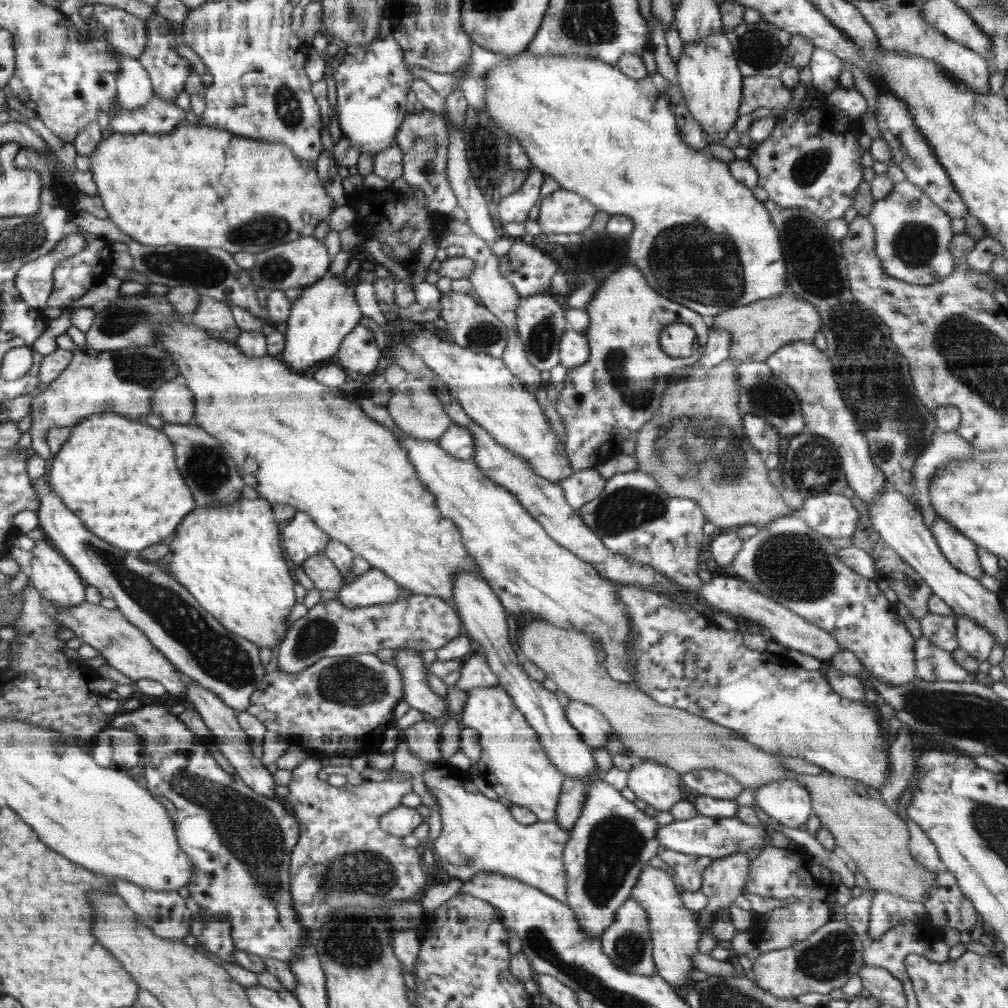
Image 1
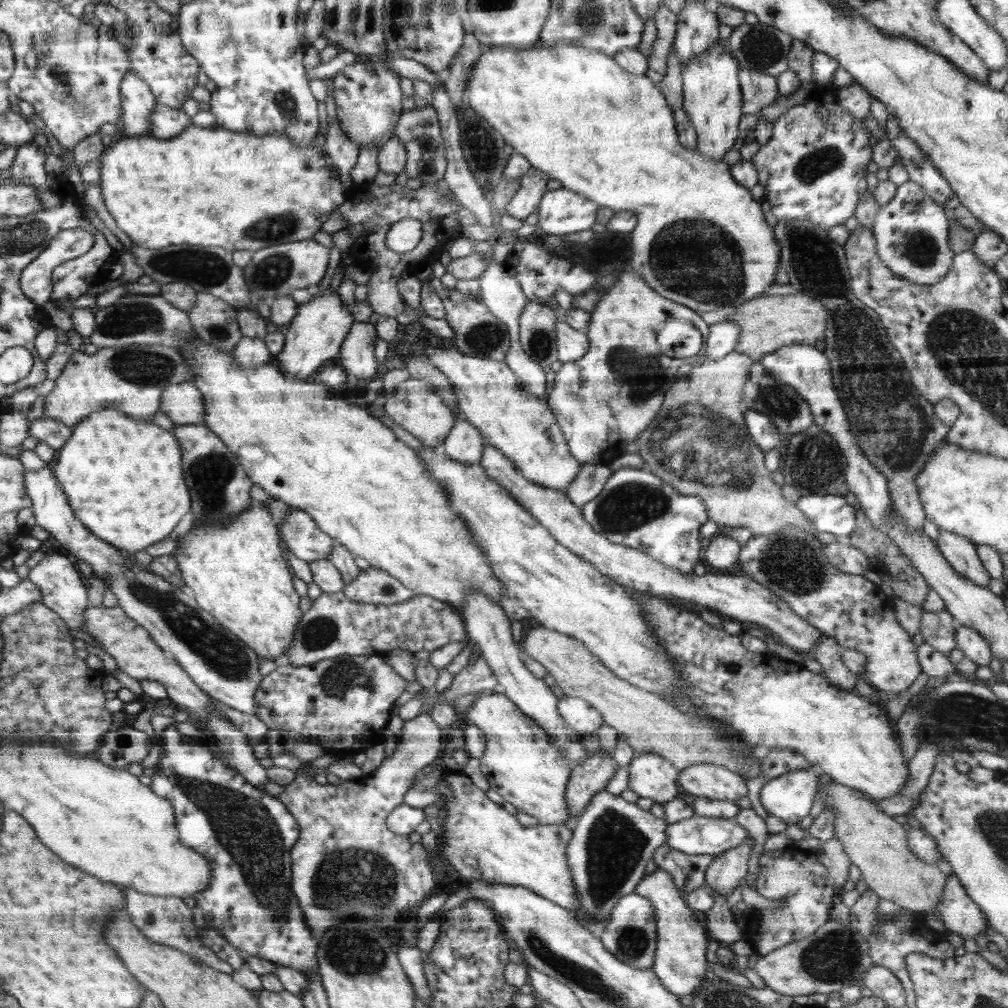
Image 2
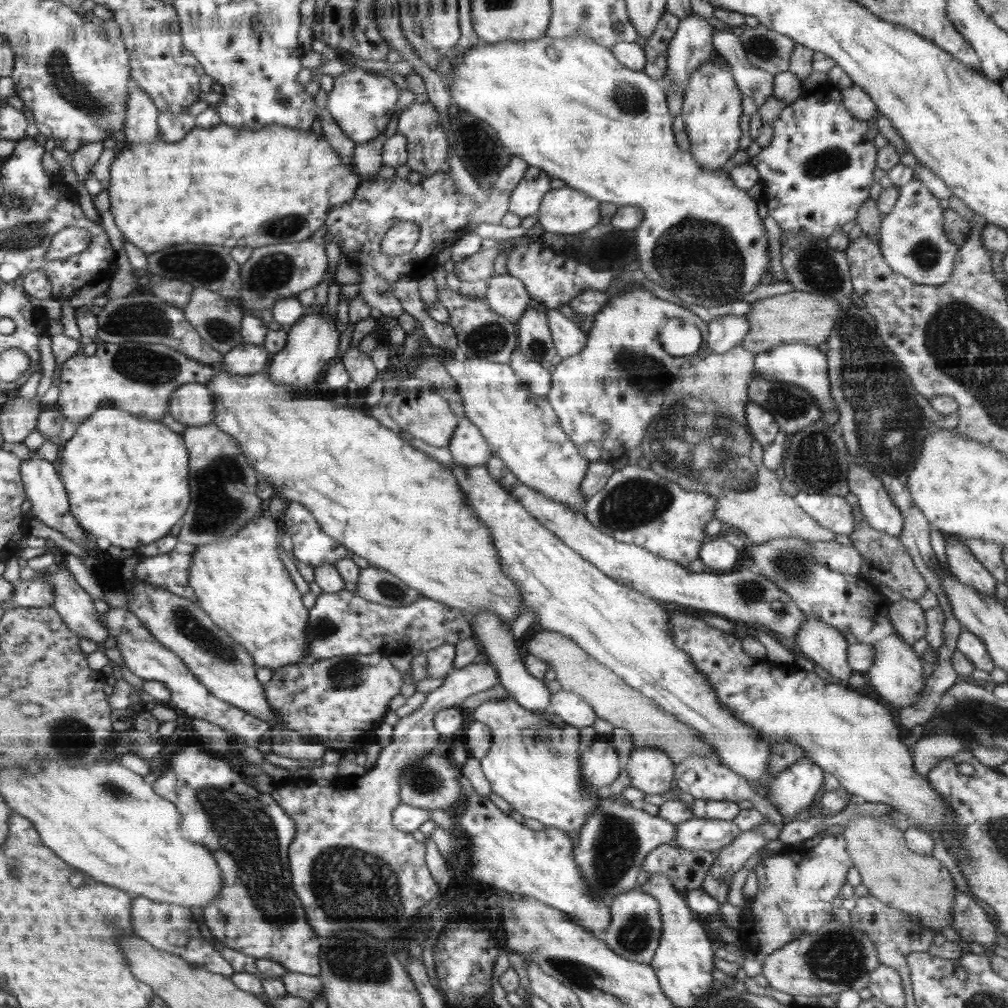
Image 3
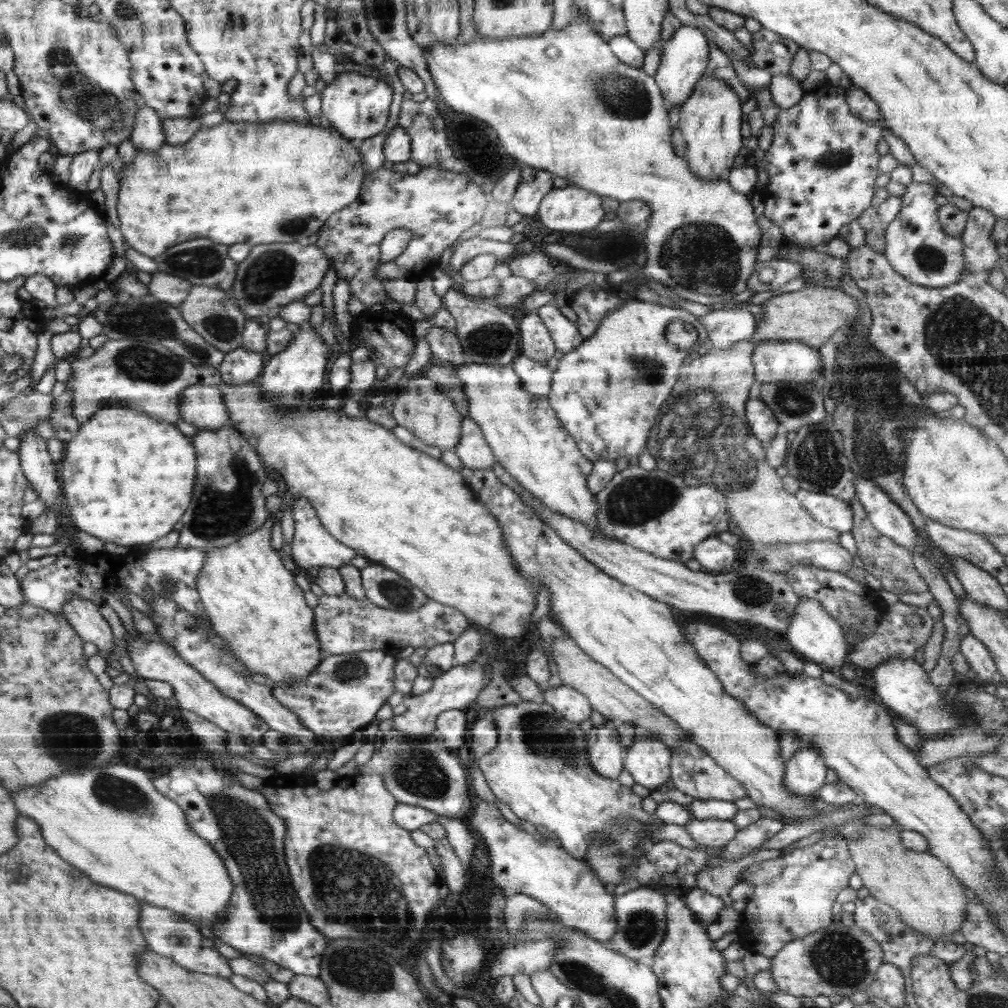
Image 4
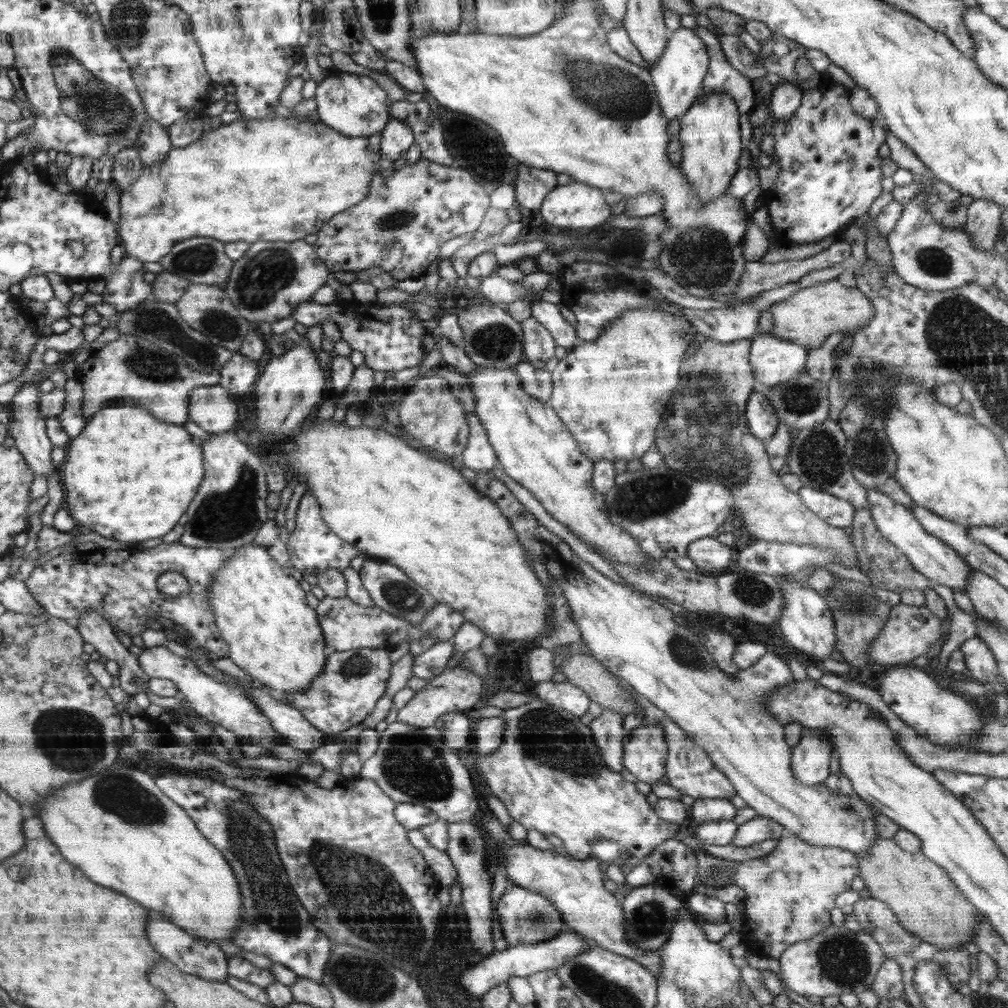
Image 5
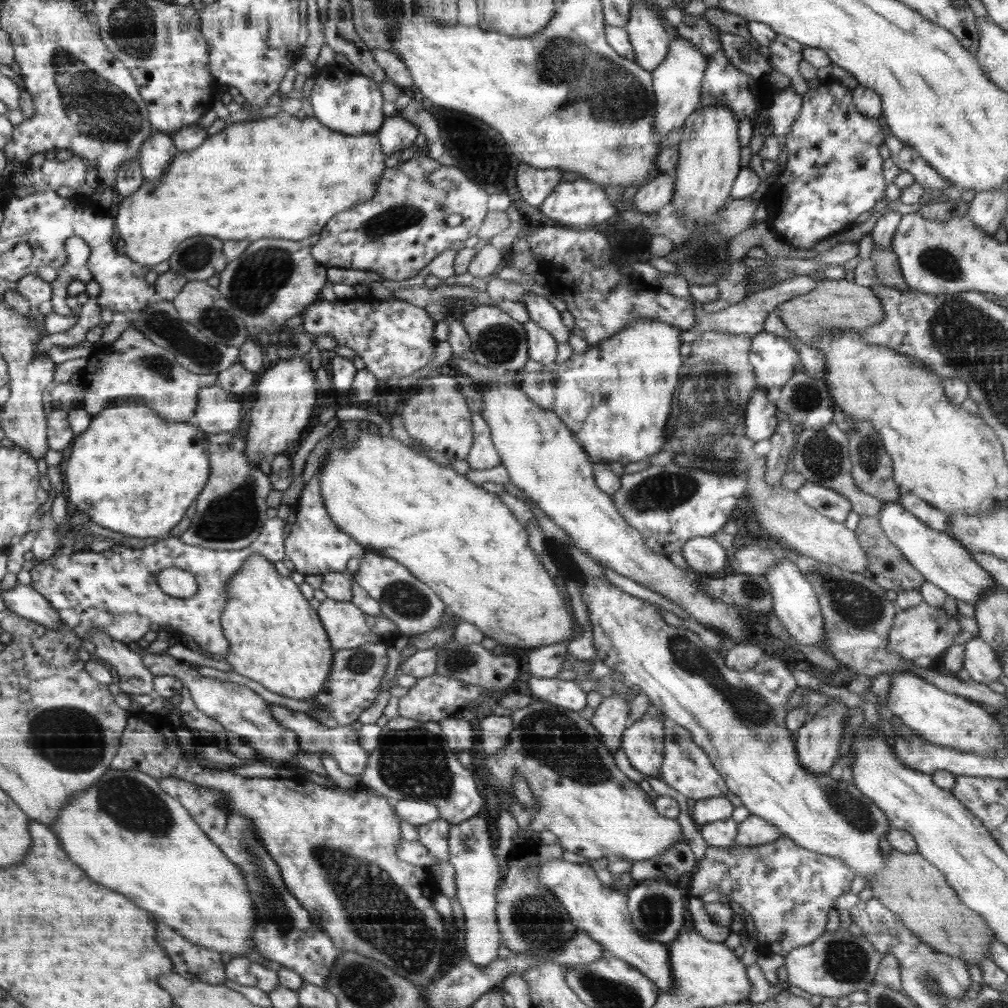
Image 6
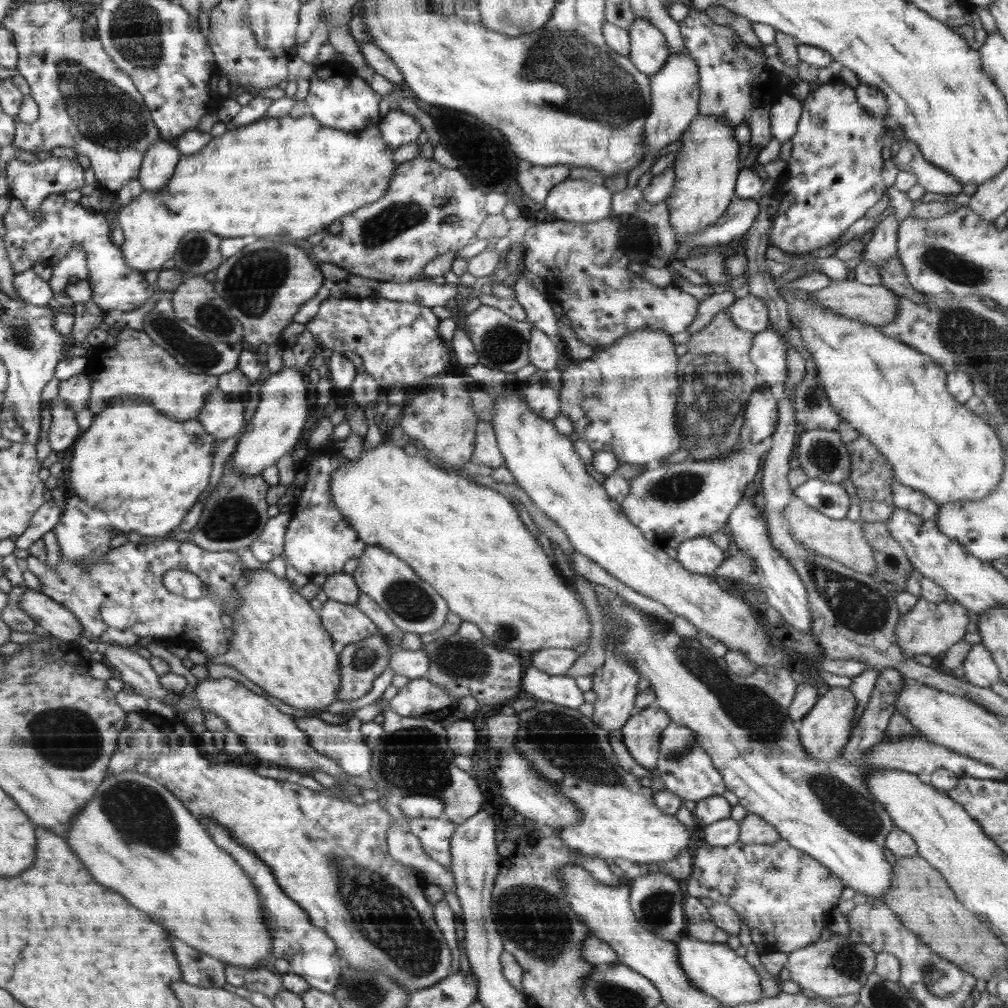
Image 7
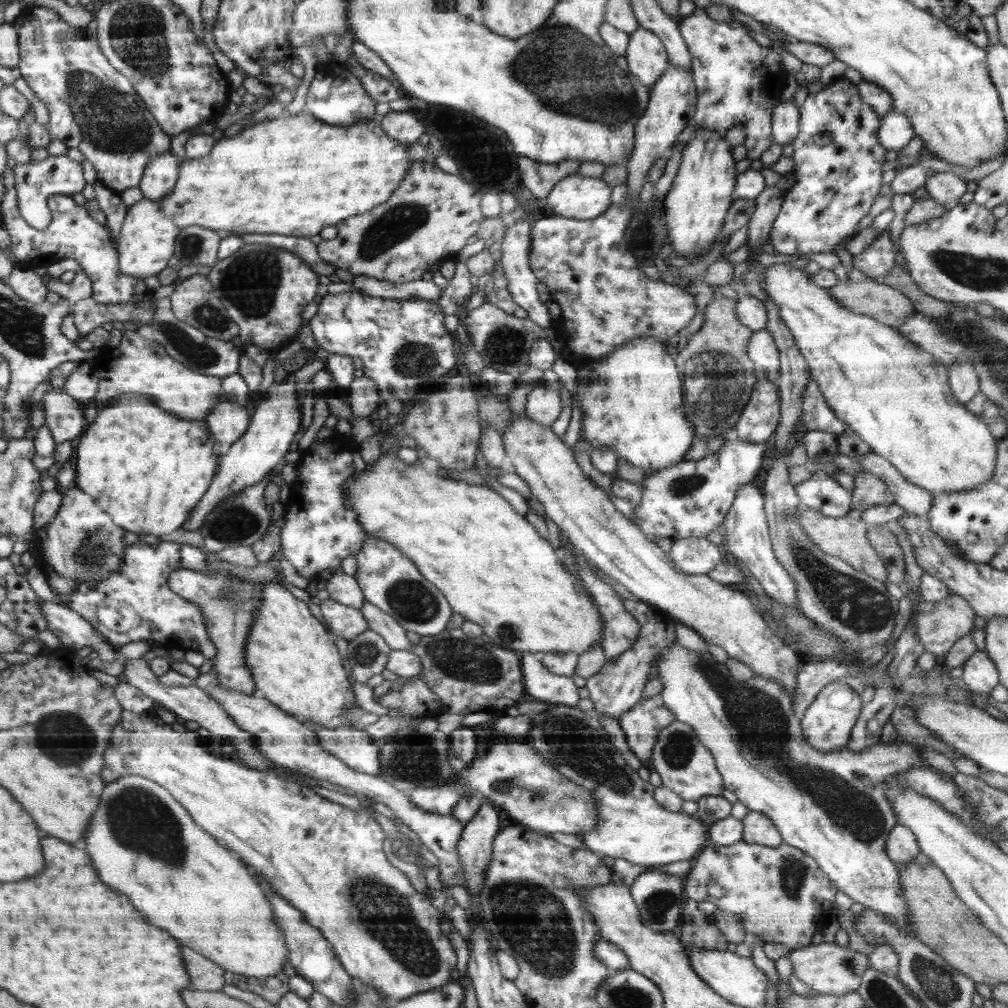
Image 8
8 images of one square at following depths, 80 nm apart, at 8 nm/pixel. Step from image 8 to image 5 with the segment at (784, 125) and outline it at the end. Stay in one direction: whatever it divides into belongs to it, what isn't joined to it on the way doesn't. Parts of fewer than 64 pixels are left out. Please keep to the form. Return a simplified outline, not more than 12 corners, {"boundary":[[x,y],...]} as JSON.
{"boundary":[[782,79],[769,104],[774,124],[801,105],[803,89]]}

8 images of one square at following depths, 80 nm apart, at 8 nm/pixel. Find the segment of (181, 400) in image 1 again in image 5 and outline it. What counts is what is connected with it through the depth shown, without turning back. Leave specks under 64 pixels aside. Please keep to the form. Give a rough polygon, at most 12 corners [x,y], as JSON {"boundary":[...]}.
{"boundary":[[221,384],[190,393],[189,421],[218,435],[238,406]]}

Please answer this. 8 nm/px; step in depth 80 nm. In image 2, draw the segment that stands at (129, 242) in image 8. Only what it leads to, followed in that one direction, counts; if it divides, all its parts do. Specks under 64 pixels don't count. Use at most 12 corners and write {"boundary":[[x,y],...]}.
{"boundary":[[212,126],[96,161],[131,241],[312,238],[353,188],[319,148]]}

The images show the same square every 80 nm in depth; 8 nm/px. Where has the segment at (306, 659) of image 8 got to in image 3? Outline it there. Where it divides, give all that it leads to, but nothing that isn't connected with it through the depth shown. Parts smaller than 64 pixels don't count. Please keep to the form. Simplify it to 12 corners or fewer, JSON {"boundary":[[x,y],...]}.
{"boundary":[[278,524],[191,553],[197,602],[275,672],[306,659],[309,610]]}

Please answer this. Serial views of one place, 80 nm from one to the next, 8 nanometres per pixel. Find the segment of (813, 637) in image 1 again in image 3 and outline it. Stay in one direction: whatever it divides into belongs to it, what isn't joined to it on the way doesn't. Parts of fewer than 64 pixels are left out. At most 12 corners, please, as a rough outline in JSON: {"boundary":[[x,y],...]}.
{"boundary":[[490,476],[606,576],[661,603],[795,640],[804,613],[769,578],[693,572],[598,531],[583,511]]}

